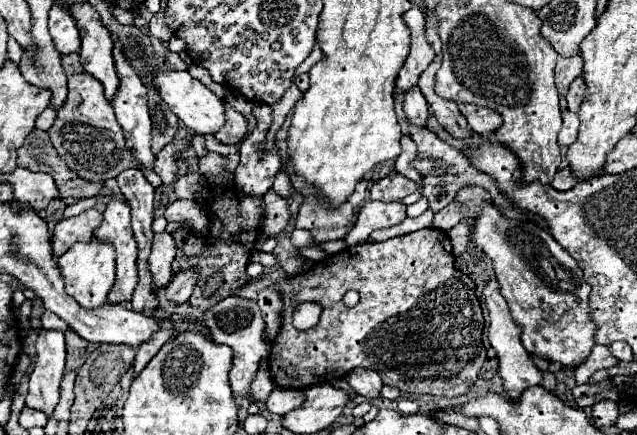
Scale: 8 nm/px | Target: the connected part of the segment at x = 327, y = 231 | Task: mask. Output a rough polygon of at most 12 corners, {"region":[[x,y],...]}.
{"region":[[298,175],[304,195],[294,225],[308,229],[316,243],[344,239],[352,229],[352,205],[324,207]]}

